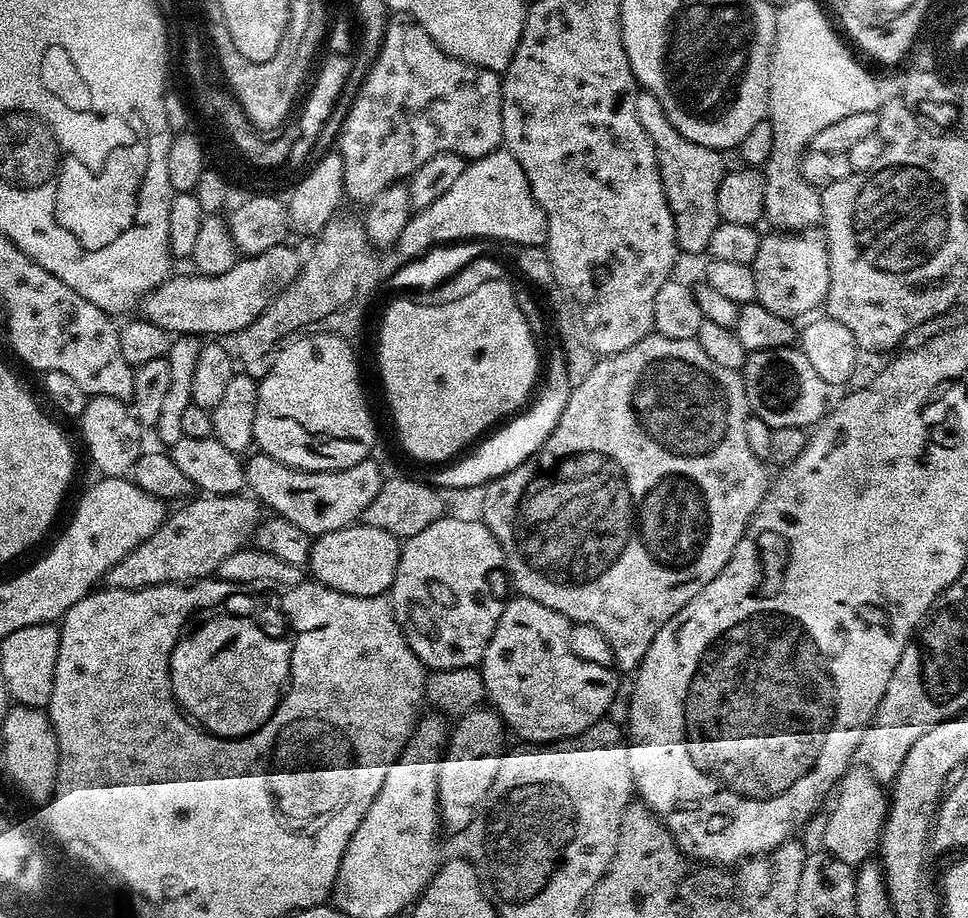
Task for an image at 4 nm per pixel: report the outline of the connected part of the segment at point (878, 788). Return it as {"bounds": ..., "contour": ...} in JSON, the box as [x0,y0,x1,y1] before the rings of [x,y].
{"bounds":[823,767,889,868],"contour":[[[863,767],[855,768],[845,772],[840,780],[835,793],[836,809],[823,821],[826,826],[823,849],[853,868],[867,861],[871,850],[873,853],[888,819],[889,802],[882,785]]]}

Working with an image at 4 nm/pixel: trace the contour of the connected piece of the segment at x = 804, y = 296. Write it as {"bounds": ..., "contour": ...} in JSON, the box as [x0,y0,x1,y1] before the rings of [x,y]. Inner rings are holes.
{"bounds":[751,230,830,318],"contour":[[[779,230],[773,231],[771,233],[773,236],[767,236],[767,234],[761,235],[760,238],[760,245],[758,246],[758,254],[756,255],[756,257],[754,257],[752,259],[751,265],[752,265],[752,273],[754,274],[754,290],[756,291],[756,298],[755,298],[755,303],[757,304],[761,304],[762,306],[766,306],[766,310],[770,310],[771,312],[773,312],[773,314],[778,314],[779,316],[786,316],[789,318],[797,318],[796,316],[804,316],[807,317],[809,314],[812,313],[808,313],[807,312],[812,312],[815,310],[815,308],[819,309],[821,307],[821,305],[823,305],[824,302],[824,295],[826,294],[826,290],[828,289],[828,287],[830,286],[830,262],[828,261],[828,245],[821,242],[819,239],[816,240],[814,237],[812,237],[812,234],[785,234]]]}

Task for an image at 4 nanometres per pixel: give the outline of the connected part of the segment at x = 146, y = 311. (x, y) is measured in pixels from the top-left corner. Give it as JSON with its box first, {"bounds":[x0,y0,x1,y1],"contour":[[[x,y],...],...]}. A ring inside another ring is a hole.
{"bounds":[138,246,302,338],"contour":[[[289,246],[271,248],[257,256],[237,259],[236,265],[226,274],[217,276],[169,275],[153,292],[144,295],[138,305],[143,319],[162,326],[169,334],[198,336],[201,338],[224,338],[239,334],[268,303],[284,288],[289,288],[296,275],[300,273],[302,256]],[[208,336],[208,337],[207,337]]]}

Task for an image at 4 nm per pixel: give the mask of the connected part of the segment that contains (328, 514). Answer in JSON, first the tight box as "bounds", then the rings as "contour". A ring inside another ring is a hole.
{"bounds":[244,454,386,538],"contour":[[[263,454],[255,455],[249,455],[244,465],[247,491],[269,513],[286,518],[286,522],[294,522],[294,526],[306,530],[313,538],[334,530],[350,528],[357,523],[363,517],[366,506],[374,502],[374,497],[386,479],[386,472],[380,469],[376,458],[363,460],[349,468],[311,472],[291,468]]]}

